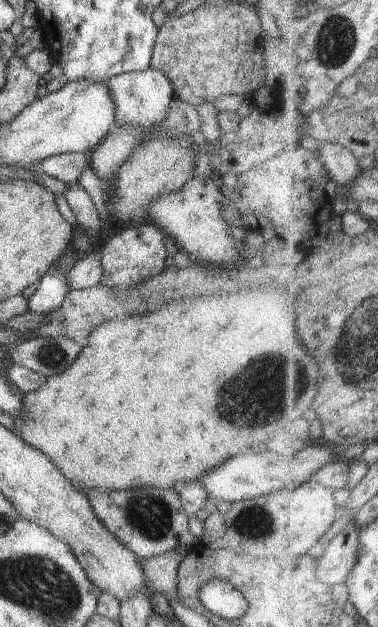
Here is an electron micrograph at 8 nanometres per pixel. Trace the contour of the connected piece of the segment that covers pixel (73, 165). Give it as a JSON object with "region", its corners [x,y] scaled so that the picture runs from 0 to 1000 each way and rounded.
{"region":[[[164,244],[111,254],[103,271],[119,274],[132,284],[148,284],[175,293],[204,289],[217,268],[235,268],[235,260],[217,244]]]}

